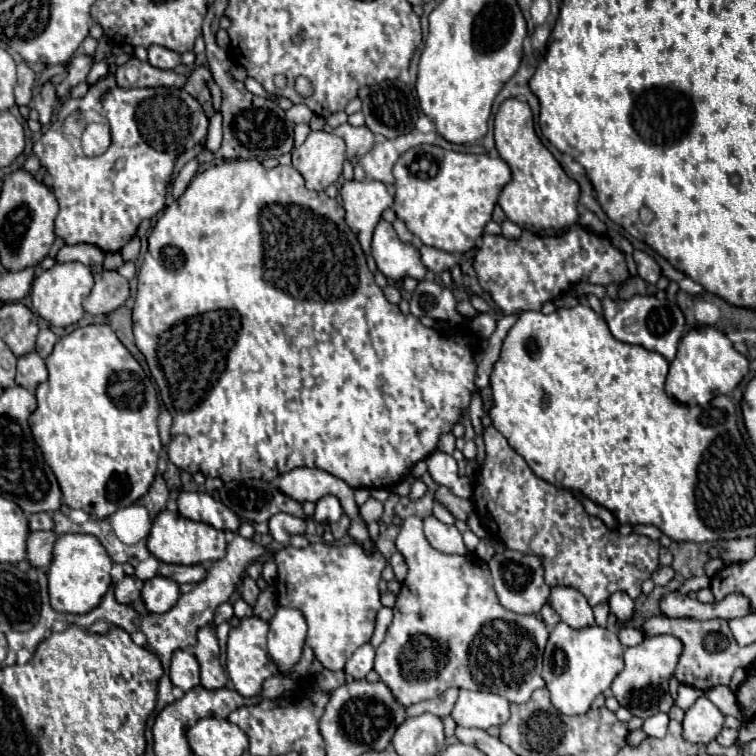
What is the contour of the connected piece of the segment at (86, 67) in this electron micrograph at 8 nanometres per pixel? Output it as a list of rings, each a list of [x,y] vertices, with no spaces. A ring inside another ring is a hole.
[[[78,55],[78,57],[74,57],[74,59],[70,61],[66,81],[60,83],[60,85],[56,85],[56,95],[58,97],[64,97],[74,85],[86,81],[92,63],[94,63],[94,55]]]

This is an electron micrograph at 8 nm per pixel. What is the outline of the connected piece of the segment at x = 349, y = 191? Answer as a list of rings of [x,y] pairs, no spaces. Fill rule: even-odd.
[[[346,181],[340,189],[346,209],[346,225],[358,237],[368,267],[376,273],[376,263],[370,255],[370,241],[376,223],[382,217],[382,211],[392,205],[392,197],[386,191],[386,185],[380,181]]]

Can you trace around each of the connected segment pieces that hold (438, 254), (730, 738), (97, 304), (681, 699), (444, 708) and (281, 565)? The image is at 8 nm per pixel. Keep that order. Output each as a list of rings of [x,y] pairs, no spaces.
[[[420,247],[420,255],[422,255],[422,261],[424,265],[434,271],[434,273],[442,273],[442,271],[448,271],[456,265],[456,259],[452,253],[448,251],[442,251],[442,249],[436,249],[436,247]]]
[[[722,729],[720,735],[716,737],[716,741],[718,741],[722,747],[730,747],[732,743],[738,741],[738,729]]]
[[[102,271],[94,275],[94,289],[84,301],[84,311],[90,315],[106,315],[116,311],[130,295],[128,281],[116,271]]]
[[[680,685],[680,689],[678,689],[678,697],[676,697],[676,705],[680,707],[680,709],[688,709],[698,697],[702,695],[702,691],[700,689],[694,689],[694,687],[690,687],[690,685]]]
[[[452,687],[452,689],[444,691],[444,693],[442,693],[440,697],[436,697],[436,699],[420,701],[420,703],[416,703],[416,705],[410,705],[410,707],[406,709],[406,713],[408,713],[408,717],[416,717],[416,715],[422,715],[422,713],[434,713],[434,715],[438,715],[438,717],[446,717],[446,715],[450,715],[452,709],[454,709],[454,703],[456,703],[456,699],[458,699],[458,691],[460,691],[460,689]]]
[[[310,543],[306,549],[288,545],[274,555],[274,561],[278,565],[278,605],[294,607],[304,613],[308,623],[306,645],[312,647],[316,659],[326,669],[344,669],[350,655],[368,643],[374,633],[374,619],[382,607],[378,581],[386,559],[378,551],[366,555],[356,543]]]

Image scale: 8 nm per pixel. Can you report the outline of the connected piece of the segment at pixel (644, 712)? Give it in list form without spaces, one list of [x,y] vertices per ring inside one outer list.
[[[656,635],[646,637],[640,645],[626,649],[624,653],[624,669],[616,675],[612,683],[612,693],[622,707],[628,707],[636,717],[648,719],[660,711],[668,713],[674,705],[674,699],[668,691],[668,679],[674,673],[678,657],[682,653],[682,643],[672,635]]]

